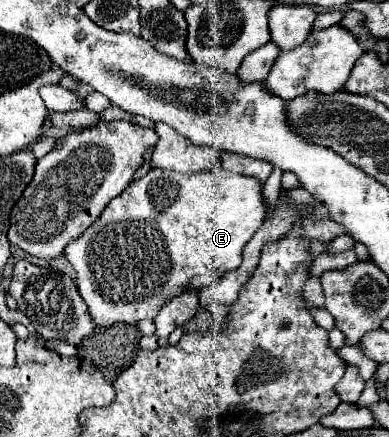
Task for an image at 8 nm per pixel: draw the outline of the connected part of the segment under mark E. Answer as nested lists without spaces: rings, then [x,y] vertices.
[[[222,167],[216,171],[196,171],[196,173],[178,173],[172,169],[150,169],[142,179],[132,181],[130,187],[126,187],[126,191],[122,191],[122,195],[114,197],[112,203],[106,207],[106,211],[102,211],[102,215],[78,239],[74,239],[74,243],[70,243],[64,253],[76,271],[78,289],[84,289],[84,301],[88,305],[92,321],[96,325],[112,325],[118,321],[136,325],[142,319],[154,319],[156,313],[160,311],[160,307],[166,305],[170,299],[178,297],[180,293],[184,293],[188,289],[202,289],[208,283],[214,283],[218,277],[222,277],[222,273],[236,269],[242,263],[242,249],[252,239],[252,235],[262,227],[264,217],[266,217],[266,207],[264,207],[264,199],[262,199],[262,181],[260,179],[230,173]]]

